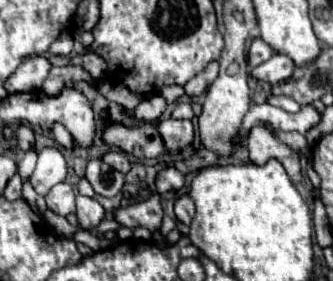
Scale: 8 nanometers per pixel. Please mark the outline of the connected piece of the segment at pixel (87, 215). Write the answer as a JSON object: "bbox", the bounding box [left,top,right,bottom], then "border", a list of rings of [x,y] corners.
{"bbox":[76,197,104,229],"border":[[[76,197],[76,215],[82,229],[92,229],[104,219],[104,207],[90,197]]]}

